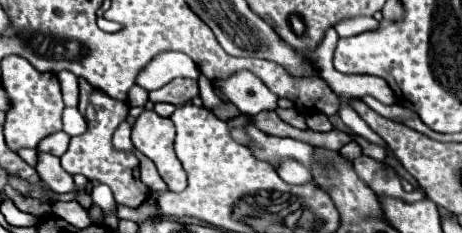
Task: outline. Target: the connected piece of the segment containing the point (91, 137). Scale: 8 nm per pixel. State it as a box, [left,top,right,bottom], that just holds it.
[61,79,149,209]

